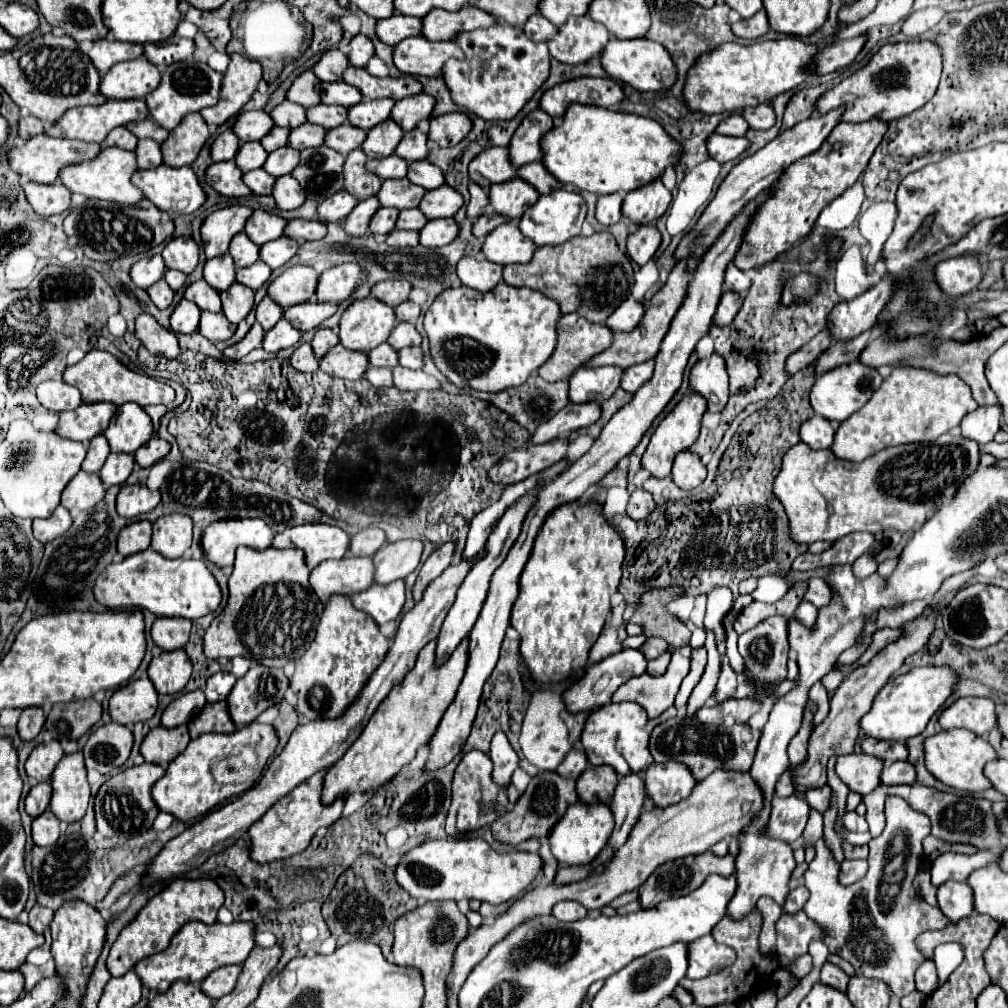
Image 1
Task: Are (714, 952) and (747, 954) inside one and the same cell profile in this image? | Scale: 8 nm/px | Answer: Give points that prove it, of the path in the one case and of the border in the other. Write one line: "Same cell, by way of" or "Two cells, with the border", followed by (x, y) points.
Two cells, with the border (703, 978), (733, 965), (737, 959), (735, 949), (732, 949), (729, 945), (717, 942), (713, 938), (713, 934), (711, 934)

